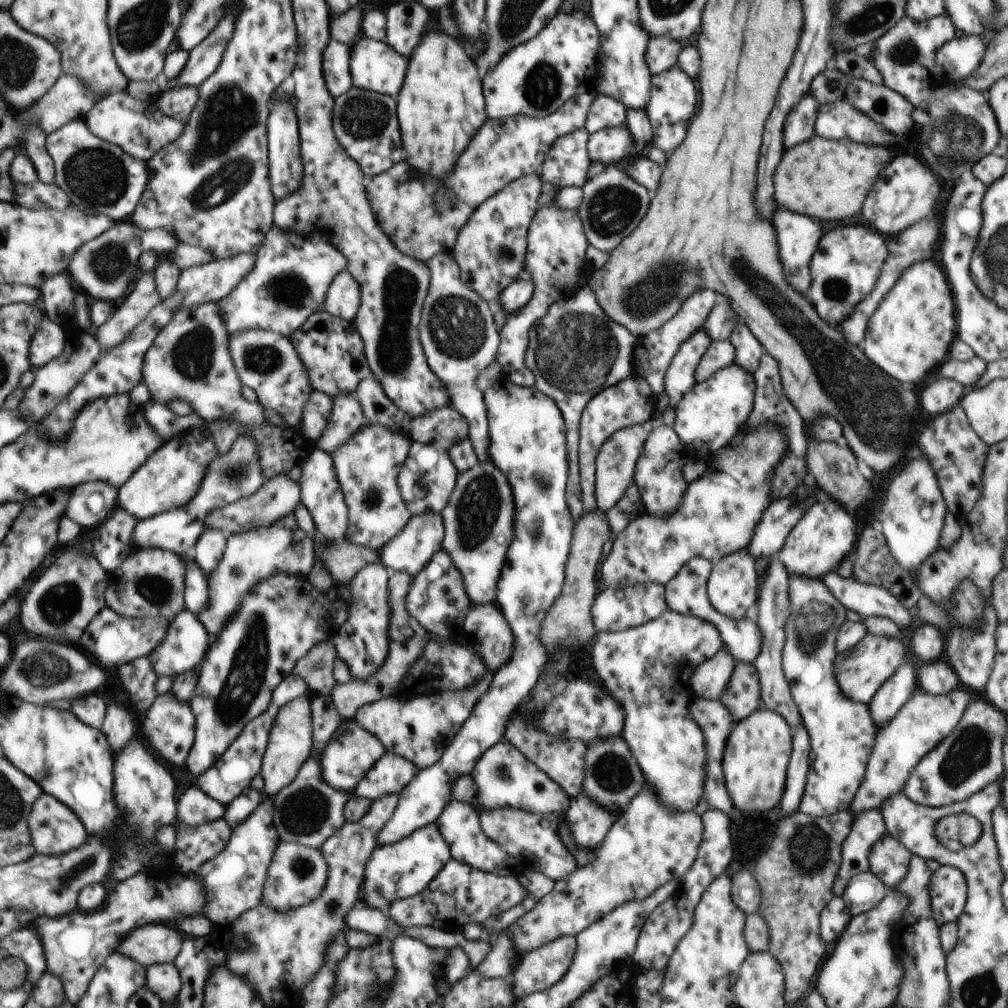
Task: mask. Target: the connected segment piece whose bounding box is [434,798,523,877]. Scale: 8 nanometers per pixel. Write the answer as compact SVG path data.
M452 798L434 824L440 830L442 838L446 840L452 859L500 877L517 877L522 872L522 864L484 834L479 814L468 802L459 802Z

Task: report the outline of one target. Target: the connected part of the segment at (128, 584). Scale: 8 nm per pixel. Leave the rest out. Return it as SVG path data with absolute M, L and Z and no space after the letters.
M167 550L134 551L126 561L111 574L104 592L106 606L124 618L140 619L150 616L164 616L172 621L184 604L184 560L182 555Z

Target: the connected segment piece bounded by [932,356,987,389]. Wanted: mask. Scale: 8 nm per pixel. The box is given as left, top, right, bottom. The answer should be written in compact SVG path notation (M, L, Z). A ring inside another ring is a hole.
M974 356L965 361L948 358L938 366L938 369L933 373L932 377L946 377L957 380L963 384L964 388L972 388L978 379L984 374L987 362L980 359L979 356Z

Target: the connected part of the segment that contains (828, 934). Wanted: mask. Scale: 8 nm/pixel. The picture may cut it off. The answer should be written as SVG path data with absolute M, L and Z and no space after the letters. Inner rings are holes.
M842 896L835 897L820 914L820 930L818 932L820 932L822 942L827 946L841 938L846 926L851 922L851 918L850 910L846 907Z

